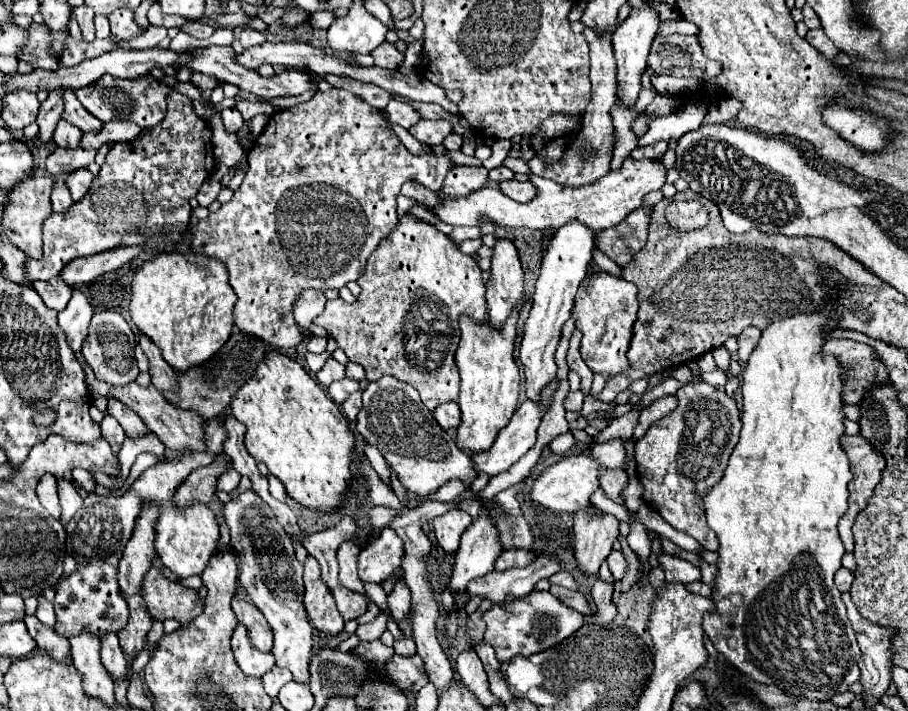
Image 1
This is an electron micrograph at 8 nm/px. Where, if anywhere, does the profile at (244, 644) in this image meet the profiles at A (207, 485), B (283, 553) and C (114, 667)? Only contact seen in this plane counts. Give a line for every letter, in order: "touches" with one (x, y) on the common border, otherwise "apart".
A: apart
B: touches (273, 656)
C: apart

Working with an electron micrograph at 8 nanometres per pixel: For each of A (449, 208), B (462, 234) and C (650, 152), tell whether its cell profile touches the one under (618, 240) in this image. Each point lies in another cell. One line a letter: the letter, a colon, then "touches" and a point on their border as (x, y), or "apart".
A: touches (620, 222)
B: apart
C: apart

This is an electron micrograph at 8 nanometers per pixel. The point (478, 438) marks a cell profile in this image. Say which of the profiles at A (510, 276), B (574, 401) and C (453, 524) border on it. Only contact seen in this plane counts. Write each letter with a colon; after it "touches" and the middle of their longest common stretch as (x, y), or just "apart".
A: touches (503, 325)
B: apart
C: apart

